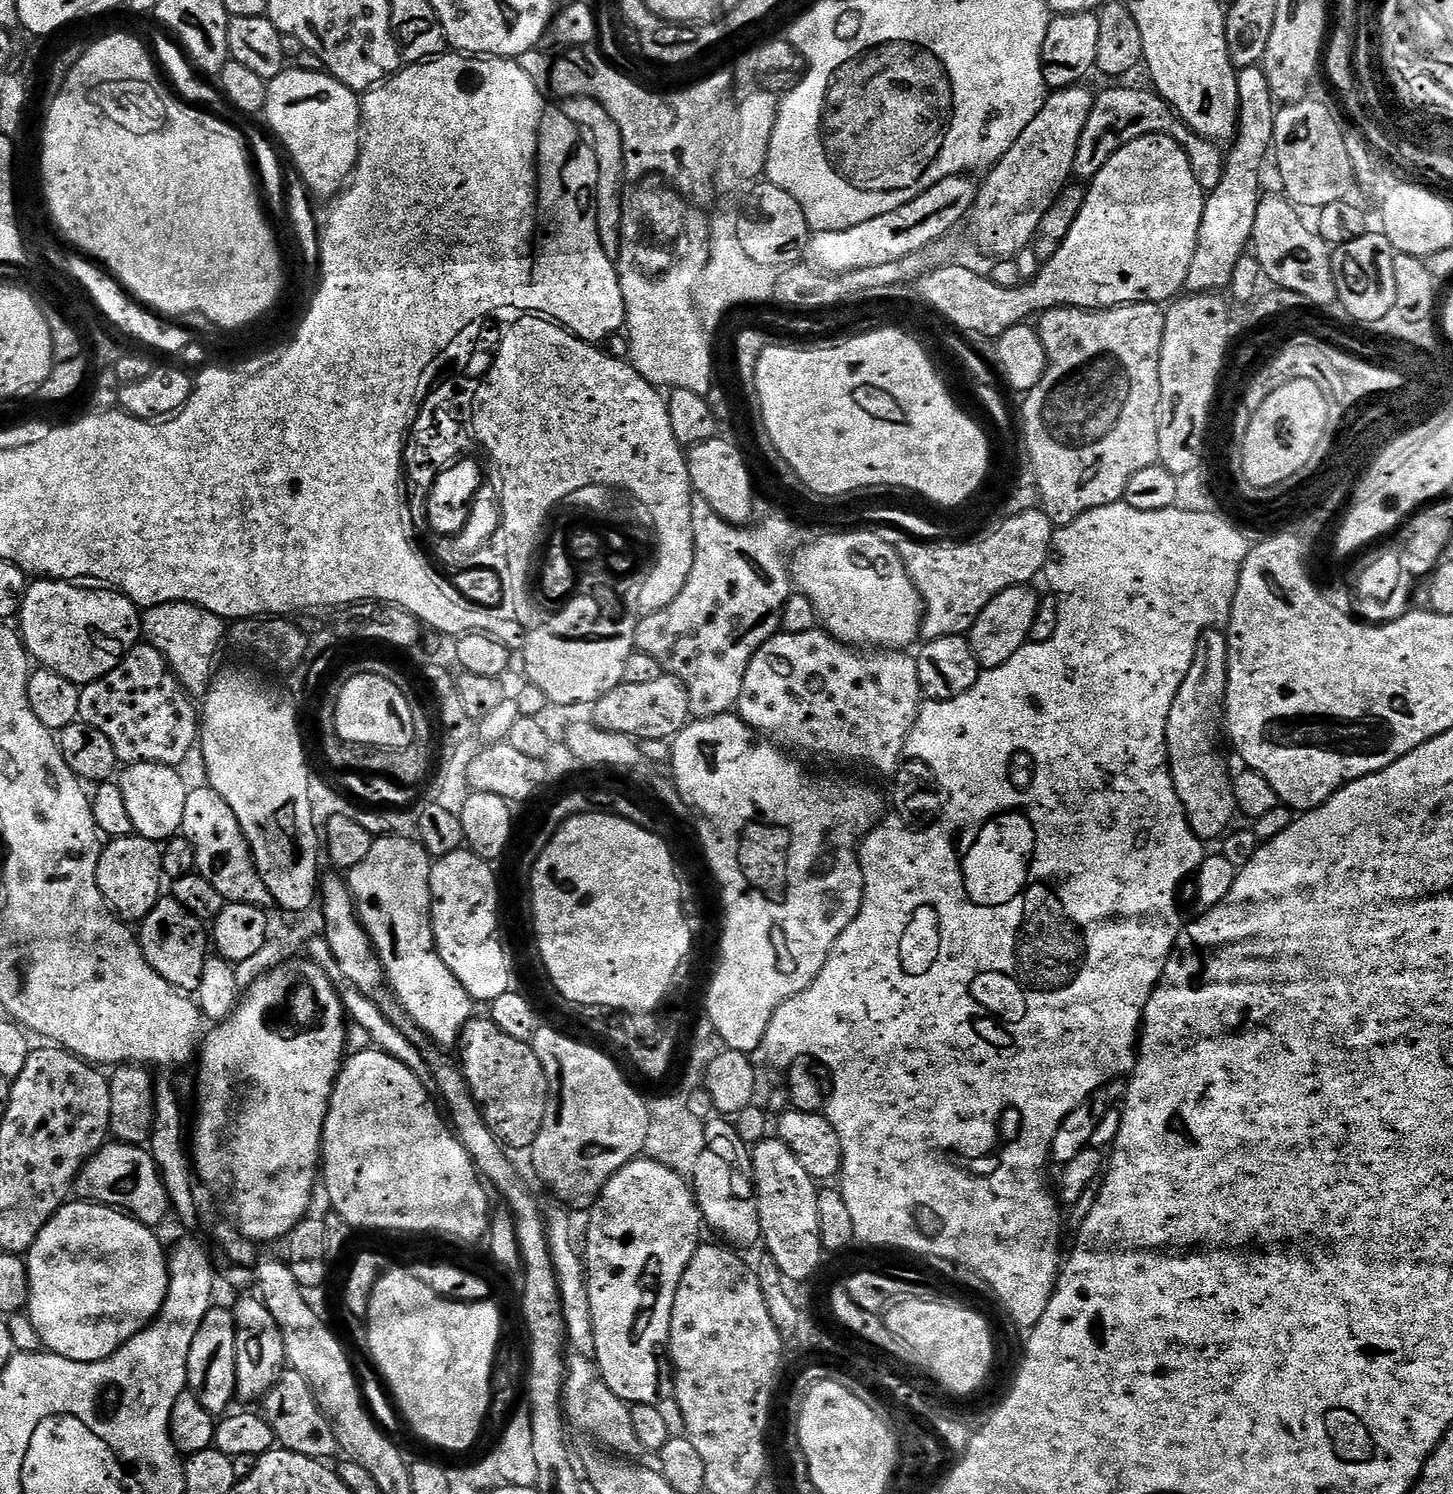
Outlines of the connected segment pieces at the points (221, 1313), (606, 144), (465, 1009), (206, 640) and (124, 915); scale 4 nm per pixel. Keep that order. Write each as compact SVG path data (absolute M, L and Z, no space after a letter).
M214 1306L202 1318L198 1334L194 1334L194 1346L190 1346L188 1363L188 1388L192 1395L206 1406L206 1410L217 1418L223 1417L236 1400L236 1317L220 1306Z
M576 97L565 99L560 106L561 111L570 118L577 127L585 131L592 130L590 135L595 150L595 160L598 162L598 236L602 248L613 260L620 255L622 198L628 186L625 174L625 148L622 146L621 131L618 124L610 118L604 106L593 98Z
M409 836L375 837L370 854L358 866L347 869L346 881L355 900L356 915L380 956L392 996L433 1045L448 1050L459 1041L464 1027L473 1019L474 1001L436 949L430 894L434 860L419 839Z
M163 604L142 612L142 636L168 659L172 672L182 682L189 696L203 698L214 679L212 663L220 643L226 640L226 624L210 610L193 604Z
M138 835L117 836L103 845L96 877L98 890L102 890L108 907L125 922L142 922L154 910L162 898L160 887L165 887L166 877L161 845L154 840L147 840Z

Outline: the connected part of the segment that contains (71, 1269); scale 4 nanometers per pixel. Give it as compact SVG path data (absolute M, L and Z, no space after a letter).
M69 1202L62 1205L50 1218L50 1222L46 1222L46 1226L42 1226L34 1246L26 1253L28 1281L30 1282L26 1315L34 1326L34 1330L38 1330L38 1338L42 1338L44 1348L47 1351L62 1358L70 1358L74 1362L102 1362L114 1355L122 1345L130 1342L130 1338L134 1338L156 1319L166 1302L166 1294L168 1293L168 1258L166 1248L160 1245L159 1238L152 1232L155 1231L149 1225L138 1222L126 1212L119 1212L117 1208L107 1208L104 1204L89 1204L87 1202Z

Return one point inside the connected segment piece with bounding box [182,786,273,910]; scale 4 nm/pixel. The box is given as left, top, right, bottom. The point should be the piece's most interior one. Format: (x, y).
(223, 856)

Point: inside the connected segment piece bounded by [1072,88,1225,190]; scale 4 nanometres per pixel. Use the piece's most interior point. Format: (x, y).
(1119, 116)

